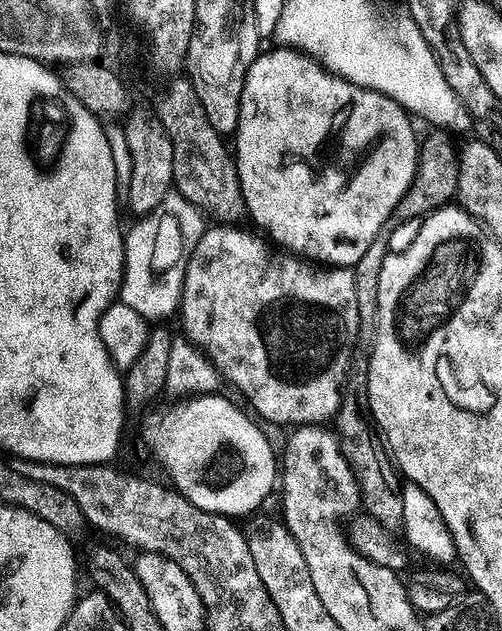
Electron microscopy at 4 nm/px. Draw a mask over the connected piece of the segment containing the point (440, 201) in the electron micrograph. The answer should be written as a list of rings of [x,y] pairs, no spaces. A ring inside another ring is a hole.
[[[438,127],[429,130],[429,133],[427,133],[426,136],[423,136],[417,154],[417,173],[411,182],[411,186],[407,190],[407,194],[403,194],[403,198],[397,203],[395,210],[387,218],[385,227],[379,230],[379,234],[375,234],[375,242],[371,242],[371,246],[367,246],[367,254],[363,254],[363,258],[359,258],[359,262],[352,265],[353,277],[355,278],[356,301],[359,302],[359,319],[362,322],[362,325],[359,326],[358,330],[357,346],[353,354],[353,367],[348,369],[347,372],[349,381],[346,382],[345,380],[343,384],[343,397],[340,399],[340,408],[335,417],[335,431],[337,439],[341,441],[341,453],[343,454],[343,458],[347,458],[347,462],[355,474],[355,482],[361,487],[361,501],[363,503],[364,511],[368,513],[368,515],[375,517],[383,527],[390,530],[401,528],[405,497],[400,491],[397,493],[397,488],[393,485],[393,476],[389,473],[390,465],[387,463],[387,460],[387,465],[385,465],[385,460],[381,457],[383,448],[379,443],[378,433],[375,431],[373,415],[369,412],[369,391],[367,390],[369,359],[373,353],[373,343],[377,337],[377,315],[379,314],[379,270],[383,270],[385,257],[390,253],[390,230],[398,228],[400,224],[407,222],[408,220],[421,220],[428,216],[429,213],[436,211],[437,208],[442,208],[445,205],[448,205],[450,201],[456,197],[461,166],[459,163],[458,145],[453,145],[452,139],[454,140],[454,137],[450,135],[446,129]]]

